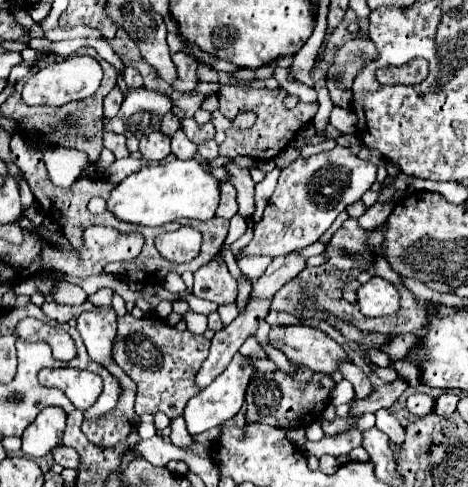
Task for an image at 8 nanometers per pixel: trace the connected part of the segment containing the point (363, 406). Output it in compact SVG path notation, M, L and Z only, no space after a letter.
M397 378L391 384L385 384L385 386L377 388L375 394L371 394L371 398L357 400L357 404L351 410L351 414L363 414L363 412L375 412L379 408L389 408L399 400L399 396L405 392L405 388L409 388L407 380L405 378Z

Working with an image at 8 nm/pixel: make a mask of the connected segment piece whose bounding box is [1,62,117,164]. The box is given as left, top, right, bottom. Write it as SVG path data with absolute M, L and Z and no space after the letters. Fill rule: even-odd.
M103 62L103 82L99 86L99 90L87 98L87 100L79 100L79 102L71 102L71 104L65 104L65 106L57 106L57 108L51 108L51 106L27 106L22 99L22 90L27 77L15 84L15 92L9 100L3 102L1 106L1 116L9 118L11 122L17 124L17 130L23 128L23 140L41 140L41 138L47 138L51 142L51 146L61 146L61 148L75 148L75 150L83 150L87 156L89 156L89 164L97 164L99 160L99 154L103 150L103 98L113 90L115 86L115 80L117 80L117 70L109 64L109 62Z

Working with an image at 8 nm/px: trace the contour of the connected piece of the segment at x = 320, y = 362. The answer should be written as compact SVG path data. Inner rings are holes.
M309 326L271 328L269 338L291 362L305 364L315 372L331 374L339 370L341 362L347 362L347 352L341 344Z

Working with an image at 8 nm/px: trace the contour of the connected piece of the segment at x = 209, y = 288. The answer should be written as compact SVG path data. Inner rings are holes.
M213 258L207 266L195 272L193 294L217 304L231 304L237 298L237 280L229 274L223 262Z

